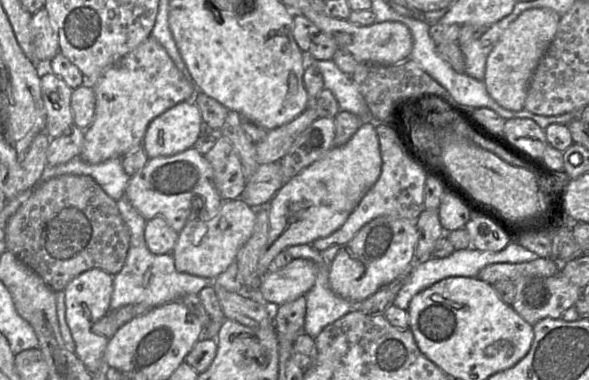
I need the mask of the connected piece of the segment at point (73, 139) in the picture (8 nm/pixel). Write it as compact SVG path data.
M73 125L62 135L50 140L47 164L55 166L80 156L84 142L84 130Z

